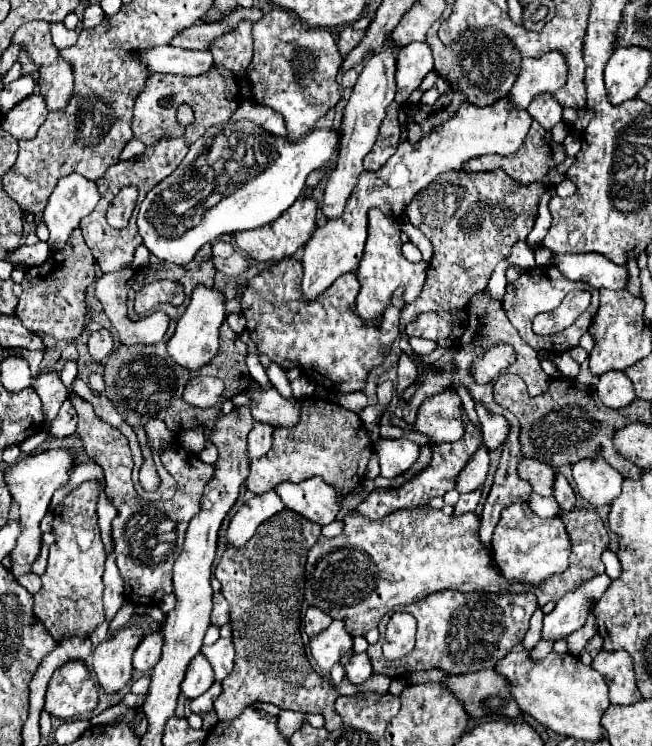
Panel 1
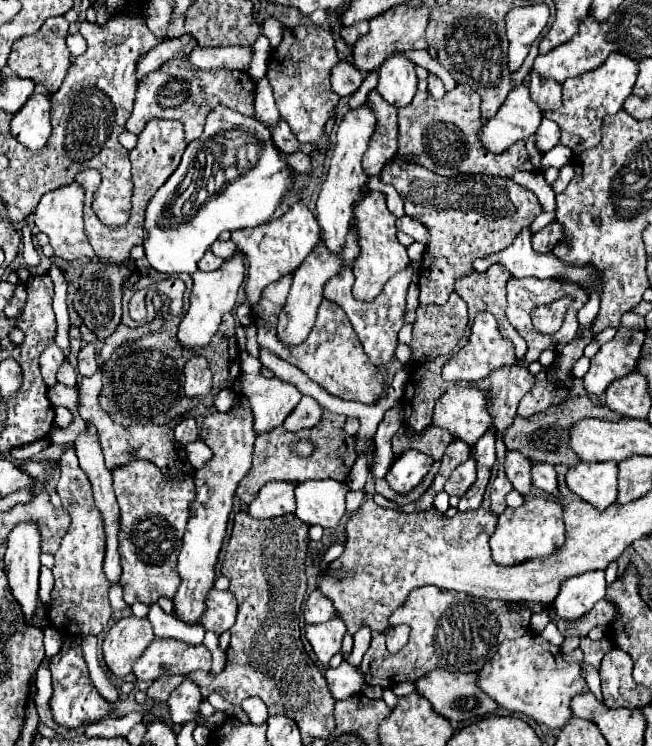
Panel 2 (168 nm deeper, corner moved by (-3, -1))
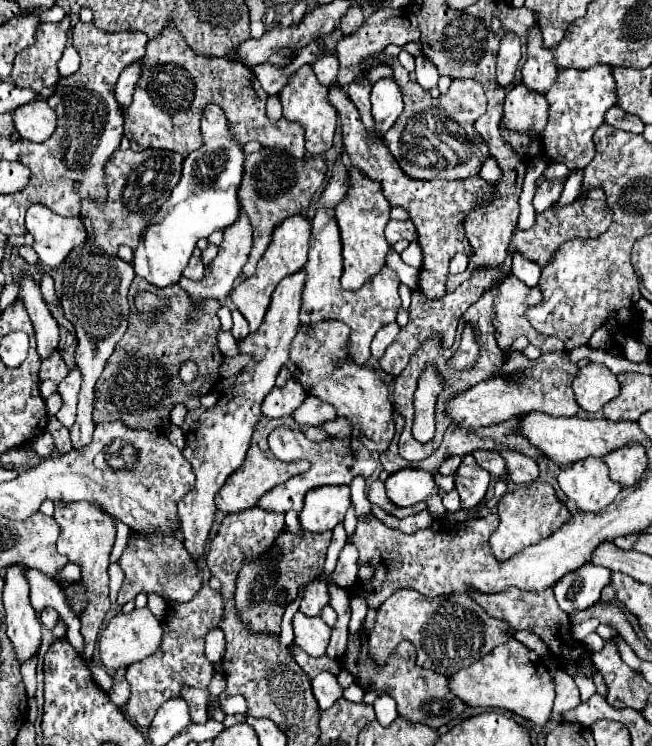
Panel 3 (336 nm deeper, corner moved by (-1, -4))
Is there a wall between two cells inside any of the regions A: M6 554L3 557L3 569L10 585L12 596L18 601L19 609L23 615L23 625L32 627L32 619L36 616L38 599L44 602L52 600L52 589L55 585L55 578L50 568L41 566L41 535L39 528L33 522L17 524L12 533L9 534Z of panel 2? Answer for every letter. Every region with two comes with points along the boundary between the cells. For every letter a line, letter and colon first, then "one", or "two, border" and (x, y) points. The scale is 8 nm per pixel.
A: two, border (41, 566), (38, 570), (37, 595), (39, 597)

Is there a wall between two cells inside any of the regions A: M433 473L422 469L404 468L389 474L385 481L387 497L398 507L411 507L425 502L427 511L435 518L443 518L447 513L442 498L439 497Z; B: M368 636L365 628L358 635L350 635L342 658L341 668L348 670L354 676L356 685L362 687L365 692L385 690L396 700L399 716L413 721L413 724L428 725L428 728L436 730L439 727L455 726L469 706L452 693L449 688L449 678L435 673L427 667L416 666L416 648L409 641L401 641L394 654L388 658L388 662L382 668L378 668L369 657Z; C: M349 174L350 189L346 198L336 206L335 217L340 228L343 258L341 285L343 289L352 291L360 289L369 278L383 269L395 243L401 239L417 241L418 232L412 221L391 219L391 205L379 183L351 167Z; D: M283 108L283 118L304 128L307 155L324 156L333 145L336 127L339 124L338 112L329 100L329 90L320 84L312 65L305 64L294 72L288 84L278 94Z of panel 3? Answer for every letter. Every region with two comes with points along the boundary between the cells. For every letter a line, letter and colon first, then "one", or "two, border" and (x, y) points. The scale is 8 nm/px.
A: one
B: one
C: two, border (391, 219), (385, 225), (384, 235), (392, 246)
D: one

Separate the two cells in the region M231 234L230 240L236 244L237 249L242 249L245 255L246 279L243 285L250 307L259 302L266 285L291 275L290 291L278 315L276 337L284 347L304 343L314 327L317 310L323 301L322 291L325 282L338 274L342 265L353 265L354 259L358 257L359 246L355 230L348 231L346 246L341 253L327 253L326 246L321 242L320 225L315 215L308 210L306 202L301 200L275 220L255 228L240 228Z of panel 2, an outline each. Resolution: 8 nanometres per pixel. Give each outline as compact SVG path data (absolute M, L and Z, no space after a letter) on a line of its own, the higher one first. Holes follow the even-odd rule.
M304 200L296 202L288 212L275 220L255 228L240 228L231 234L230 240L236 244L237 249L242 249L245 255L246 279L243 285L250 307L259 302L266 285L295 272L304 258L321 242L320 225Z
M351 229L347 234L346 246L339 254L327 253L326 246L323 242L314 247L312 253L304 258L301 266L291 274L290 291L288 291L284 307L278 315L276 325L276 337L284 347L296 346L304 343L308 338L310 331L314 327L314 321L317 316L317 310L323 301L322 291L327 279L338 274L342 265L353 265L354 259L358 257L359 246L356 240L355 230Z

